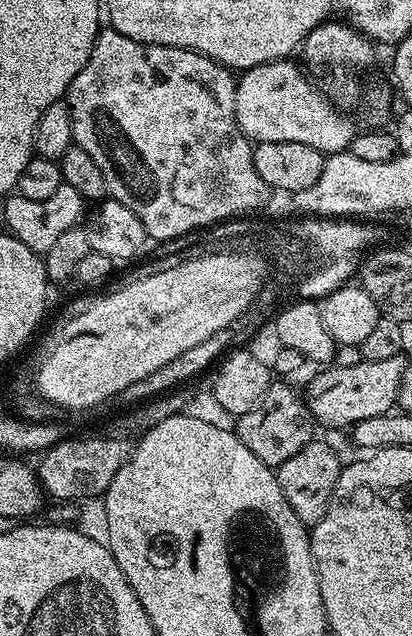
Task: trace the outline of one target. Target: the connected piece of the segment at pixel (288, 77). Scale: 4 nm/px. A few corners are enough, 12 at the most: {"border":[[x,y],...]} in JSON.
{"border":[[290,59],[237,78],[254,143],[347,152],[352,118]]}

